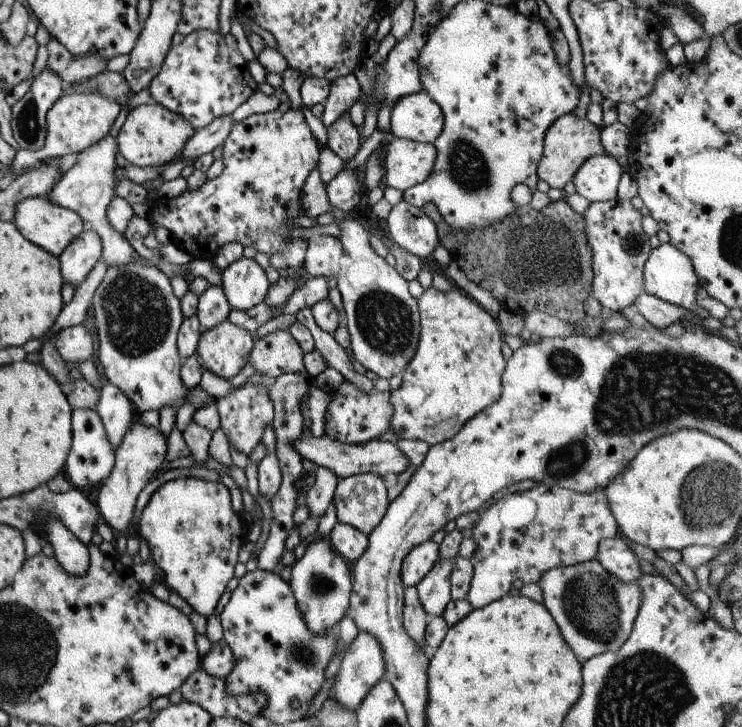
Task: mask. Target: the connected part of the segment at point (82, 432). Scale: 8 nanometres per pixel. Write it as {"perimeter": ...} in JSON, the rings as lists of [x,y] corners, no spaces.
{"perimeter":[[[73,409],[70,412],[71,442],[64,475],[72,488],[87,493],[95,483],[103,483],[114,463],[114,448],[109,444],[103,423],[95,410]]]}

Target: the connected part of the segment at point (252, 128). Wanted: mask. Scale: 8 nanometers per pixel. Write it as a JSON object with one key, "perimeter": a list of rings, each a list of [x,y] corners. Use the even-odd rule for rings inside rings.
{"perimeter":[[[275,109],[268,113],[249,115],[230,128],[221,148],[224,167],[215,178],[207,179],[197,190],[186,188],[176,197],[153,199],[142,209],[144,217],[157,227],[168,230],[175,246],[184,250],[192,259],[213,261],[216,250],[223,244],[239,242],[243,248],[253,245],[256,252],[263,252],[268,256],[281,252],[287,268],[291,271],[303,268],[307,246],[317,238],[317,235],[289,241],[287,230],[293,229],[293,219],[302,215],[301,187],[309,171],[316,167],[321,146],[311,135],[301,110]]]}

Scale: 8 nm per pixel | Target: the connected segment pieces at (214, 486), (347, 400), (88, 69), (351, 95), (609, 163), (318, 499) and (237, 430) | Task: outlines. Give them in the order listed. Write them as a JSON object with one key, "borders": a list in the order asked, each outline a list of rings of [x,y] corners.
{"borders":[[[[178,477],[159,485],[141,511],[138,532],[145,540],[160,581],[205,618],[215,610],[223,590],[234,582],[237,550],[246,542],[248,526],[231,508],[231,496],[219,480]]],[[[344,381],[333,393],[336,393],[335,397],[324,414],[324,434],[331,440],[345,444],[363,444],[377,439],[379,434],[388,430],[392,415],[389,391],[372,390],[371,394],[366,395],[359,392],[351,383]]],[[[53,38],[49,40],[46,47],[48,57],[45,67],[67,84],[73,86],[75,83],[85,82],[89,77],[105,71],[106,60],[99,55],[72,55]]],[[[353,73],[336,78],[330,83],[328,94],[323,103],[323,111],[320,117],[322,124],[326,128],[333,124],[333,121],[337,120],[361,96],[361,87]]],[[[607,153],[591,155],[573,173],[575,193],[588,200],[607,201],[616,198],[616,186],[622,175],[622,168],[615,157]]],[[[317,467],[314,472],[313,485],[305,494],[305,502],[310,516],[321,517],[332,502],[332,496],[338,477],[325,467]]],[[[247,381],[238,387],[231,387],[225,396],[214,401],[220,429],[235,449],[246,456],[260,442],[261,434],[267,424],[272,424],[274,410],[268,397],[268,390],[263,385]]]]}

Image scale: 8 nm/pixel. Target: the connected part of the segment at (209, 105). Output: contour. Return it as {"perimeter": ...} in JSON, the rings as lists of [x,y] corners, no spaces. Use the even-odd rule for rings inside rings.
{"perimeter":[[[195,29],[177,46],[171,45],[166,50],[148,90],[157,103],[180,114],[197,130],[215,117],[230,115],[257,89],[245,60],[225,45],[223,35],[211,29]]]}

